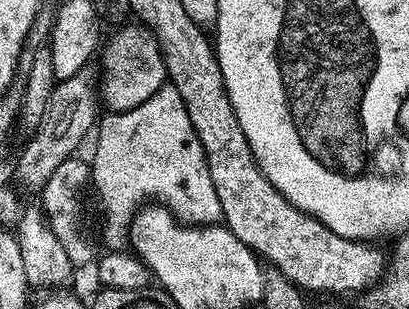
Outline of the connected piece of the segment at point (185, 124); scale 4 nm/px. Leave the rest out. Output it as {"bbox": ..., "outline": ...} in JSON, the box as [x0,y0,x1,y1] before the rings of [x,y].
{"bbox":[96,83,222,246],"outline":[[[165,83],[147,98],[147,102],[139,102],[139,106],[131,110],[102,115],[98,128],[100,152],[97,154],[96,174],[100,189],[96,195],[105,203],[105,240],[109,246],[116,245],[113,243],[120,232],[130,231],[134,217],[148,201],[145,200],[148,196],[153,199],[150,201],[168,208],[186,226],[217,226],[222,223],[219,194],[215,194],[215,186],[211,183],[199,134],[195,134],[191,118],[187,118],[187,106],[183,106],[183,98],[179,98],[179,90],[175,90],[173,84]]]}

